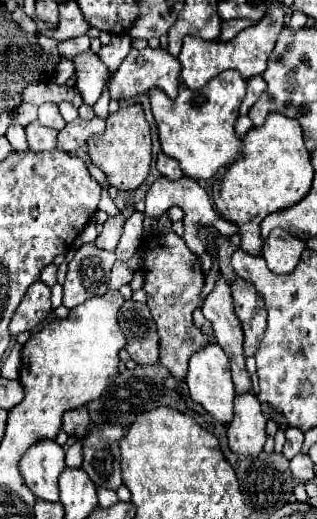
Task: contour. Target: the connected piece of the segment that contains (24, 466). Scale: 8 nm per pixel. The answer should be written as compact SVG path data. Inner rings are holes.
M37 440L21 458L19 472L25 486L43 500L57 502L57 478L65 468L65 452L55 440Z

